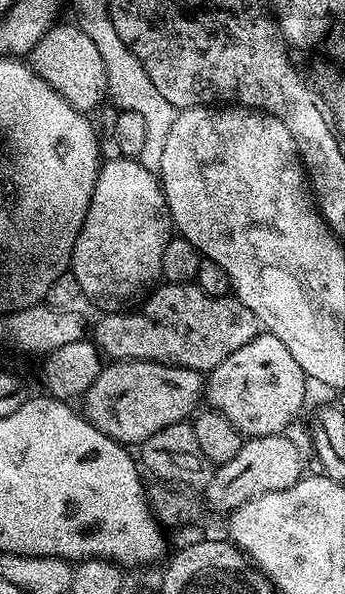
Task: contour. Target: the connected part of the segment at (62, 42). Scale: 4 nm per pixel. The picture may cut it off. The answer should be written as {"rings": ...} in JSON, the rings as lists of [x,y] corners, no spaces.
{"rings":[[[71,22],[62,23],[52,26],[33,45],[30,52],[30,66],[38,73],[38,77],[42,77],[46,85],[53,87],[75,111],[87,113],[105,102],[108,94],[106,67],[102,65],[102,56],[98,54],[94,41],[86,37],[82,28]]]}

